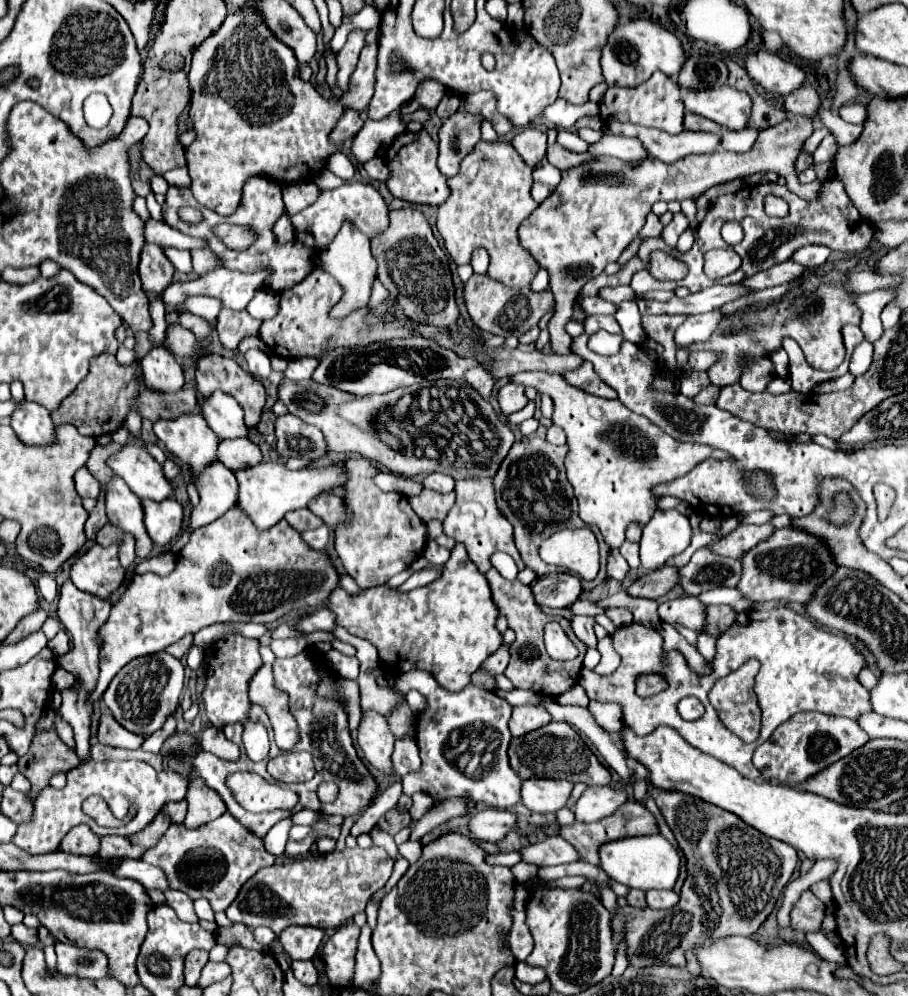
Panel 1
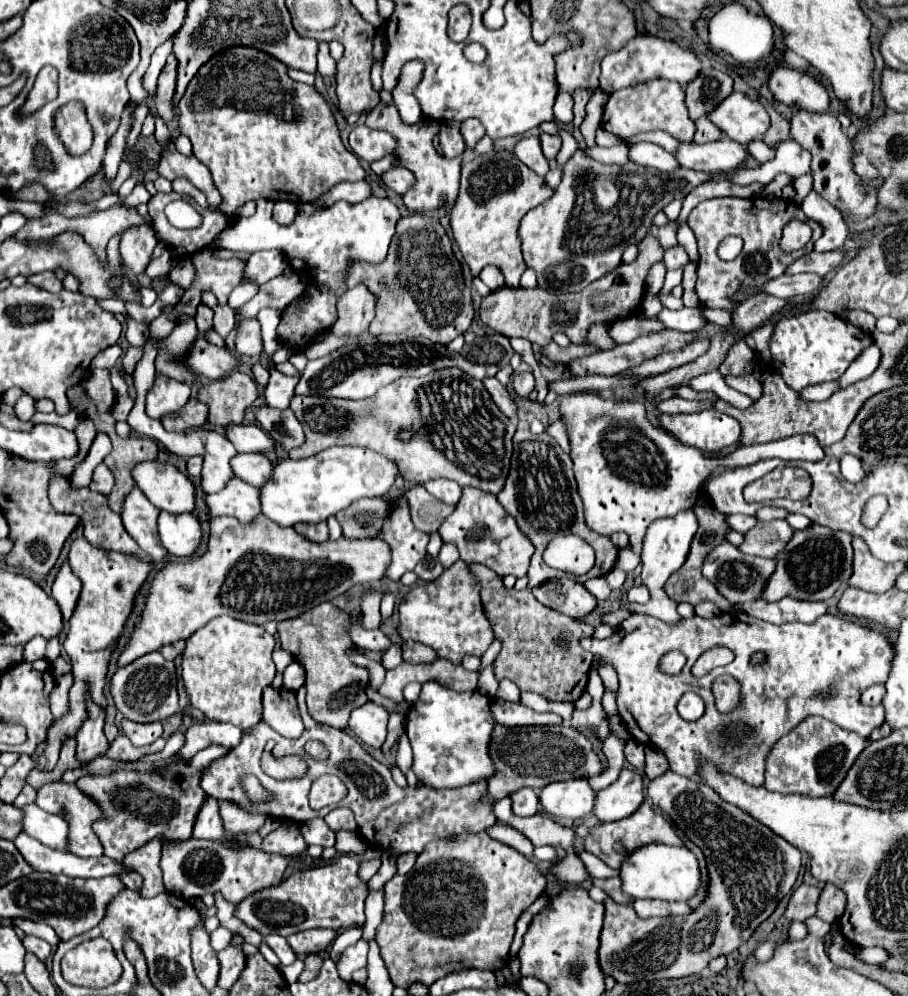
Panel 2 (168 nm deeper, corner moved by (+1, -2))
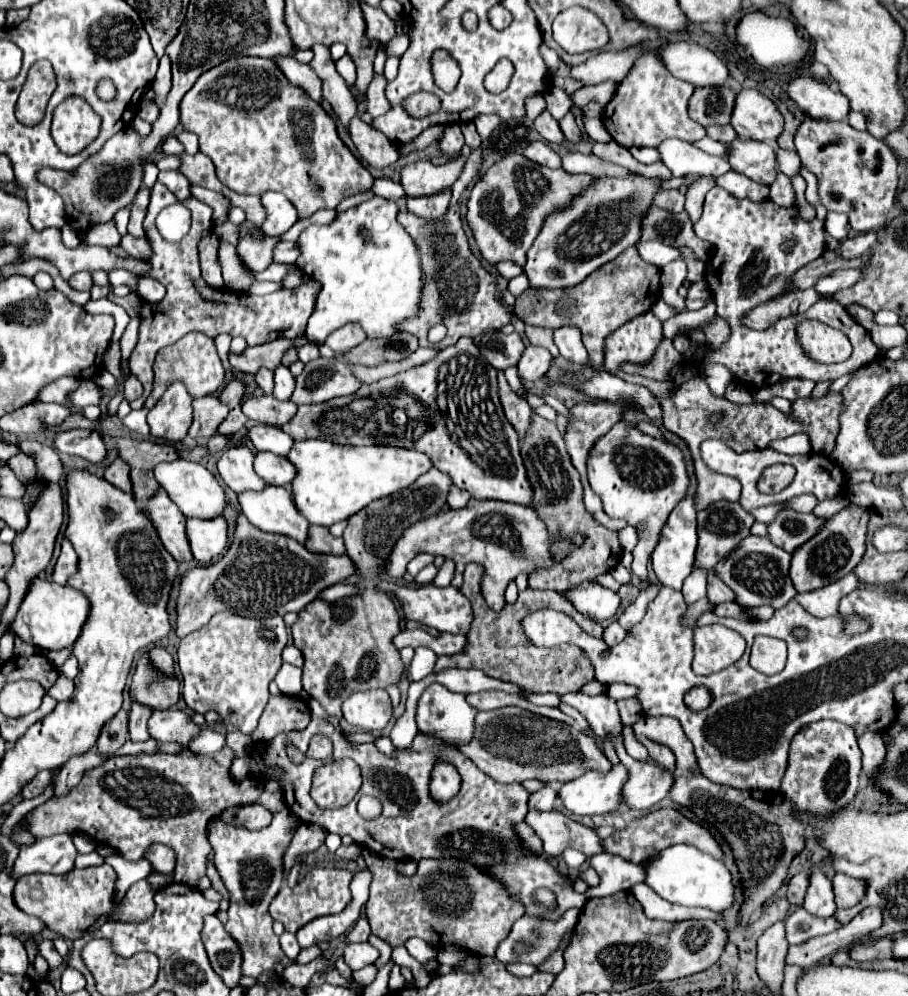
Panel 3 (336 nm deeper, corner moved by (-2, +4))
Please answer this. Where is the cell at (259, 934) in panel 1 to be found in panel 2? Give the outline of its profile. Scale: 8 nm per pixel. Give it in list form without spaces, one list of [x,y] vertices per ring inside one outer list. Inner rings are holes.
[[[267,935],[267,937],[263,937],[263,941],[275,951],[281,965],[291,965],[297,959],[297,955],[291,953],[291,947],[289,947],[287,939],[283,939],[281,935]]]

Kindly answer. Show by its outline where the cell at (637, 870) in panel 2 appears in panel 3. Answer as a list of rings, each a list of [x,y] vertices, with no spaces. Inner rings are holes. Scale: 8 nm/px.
[[[672,845],[652,857],[646,865],[646,885],[650,885],[662,899],[686,905],[686,907],[706,907],[716,913],[728,909],[734,901],[734,885],[728,869],[722,861],[702,853],[696,847],[690,845]]]

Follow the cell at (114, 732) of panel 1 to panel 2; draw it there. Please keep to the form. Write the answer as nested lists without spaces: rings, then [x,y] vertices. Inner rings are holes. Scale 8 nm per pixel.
[[[125,719],[121,725],[121,733],[127,735],[131,739],[131,743],[135,743],[137,747],[149,745],[153,741],[157,741],[163,735],[163,725],[159,721],[155,723],[135,723]]]

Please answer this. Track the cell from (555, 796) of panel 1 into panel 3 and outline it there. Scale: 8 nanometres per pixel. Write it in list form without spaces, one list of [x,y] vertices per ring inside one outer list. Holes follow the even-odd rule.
[[[618,763],[608,773],[588,771],[558,789],[562,805],[574,815],[608,813],[620,805],[620,789],[626,783],[626,769]]]

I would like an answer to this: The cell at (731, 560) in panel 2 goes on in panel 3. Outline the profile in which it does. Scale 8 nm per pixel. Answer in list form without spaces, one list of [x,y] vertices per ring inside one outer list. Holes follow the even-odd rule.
[[[748,535],[716,565],[716,573],[736,593],[736,603],[740,607],[750,609],[758,605],[770,605],[774,609],[780,609],[796,595],[788,577],[788,567],[790,553],[770,543],[768,537]]]

